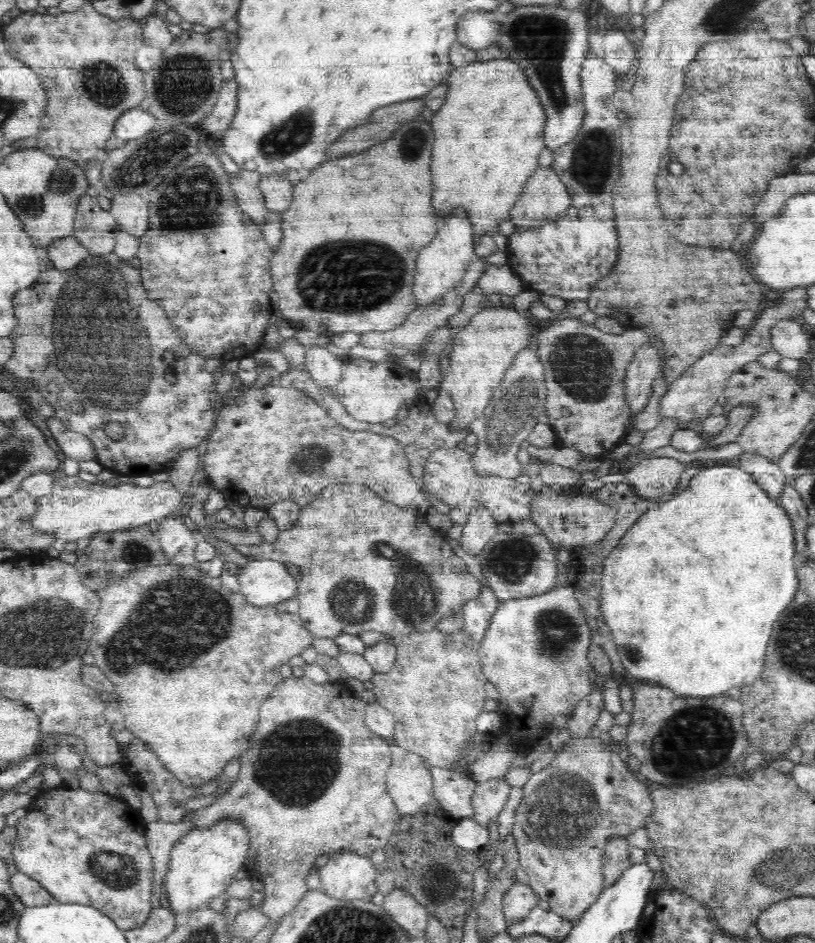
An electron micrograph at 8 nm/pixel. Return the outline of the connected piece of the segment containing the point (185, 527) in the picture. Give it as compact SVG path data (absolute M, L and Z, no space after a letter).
M171 517L160 520L159 524L159 540L168 562L173 565L195 566L197 563L195 552L199 537L192 526L187 521Z

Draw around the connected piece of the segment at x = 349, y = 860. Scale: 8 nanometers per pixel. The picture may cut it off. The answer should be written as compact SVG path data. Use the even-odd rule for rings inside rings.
M339 849L330 854L329 861L318 868L320 889L338 900L367 899L366 886L381 870L368 856Z

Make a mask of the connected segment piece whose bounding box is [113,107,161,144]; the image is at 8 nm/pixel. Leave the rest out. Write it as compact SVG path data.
M139 107L132 108L116 120L113 135L119 143L123 144L125 141L144 136L160 123L158 119L152 117L150 113L142 111Z

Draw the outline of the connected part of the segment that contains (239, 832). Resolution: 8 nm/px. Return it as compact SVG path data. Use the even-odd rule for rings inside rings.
M222 820L208 828L191 828L190 832L174 844L164 888L168 893L169 909L174 914L205 909L213 898L226 896L234 875L245 866L250 841L247 828L239 820Z

